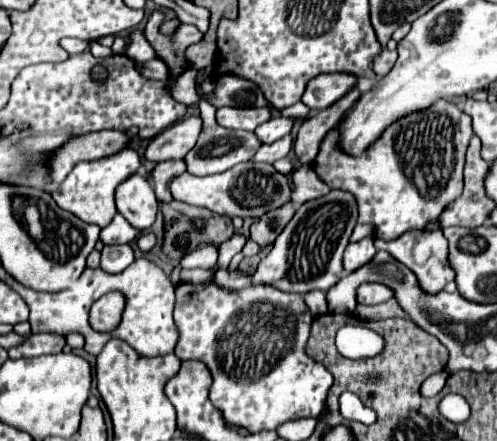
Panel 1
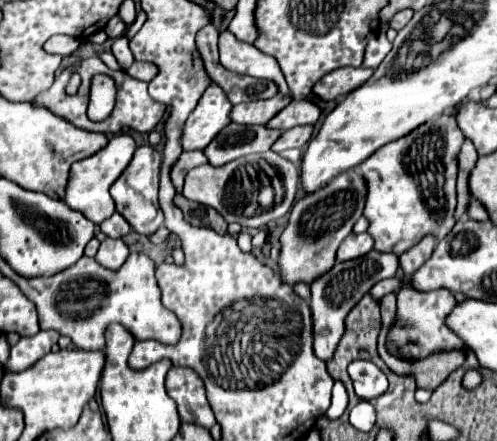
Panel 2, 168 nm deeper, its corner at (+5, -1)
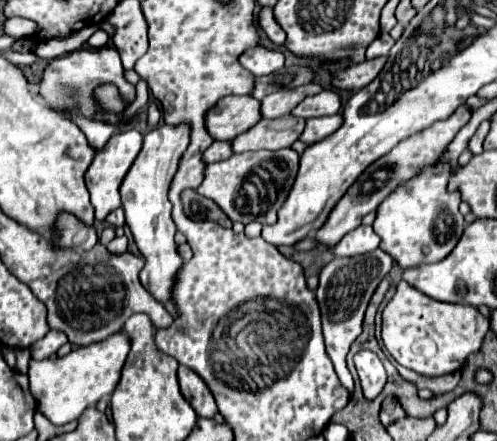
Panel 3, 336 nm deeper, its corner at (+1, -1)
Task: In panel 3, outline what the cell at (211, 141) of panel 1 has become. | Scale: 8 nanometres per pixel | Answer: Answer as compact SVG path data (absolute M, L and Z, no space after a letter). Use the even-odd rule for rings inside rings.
M284 115L278 119L260 119L250 131L238 135L232 141L234 153L258 151L258 149L282 149L290 147L300 139L306 121L294 115Z

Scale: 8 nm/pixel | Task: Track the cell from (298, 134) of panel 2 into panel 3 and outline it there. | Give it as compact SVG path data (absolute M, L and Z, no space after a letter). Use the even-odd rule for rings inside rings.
M342 113L326 115L326 117L312 117L306 121L306 129L300 139L312 145L312 143L322 141L328 135L332 135L336 129L340 129L340 125L342 125Z

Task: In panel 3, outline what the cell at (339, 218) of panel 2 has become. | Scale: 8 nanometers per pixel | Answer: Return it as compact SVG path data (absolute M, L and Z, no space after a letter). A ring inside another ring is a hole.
M464 105L458 107L448 119L434 123L432 127L420 131L420 135L412 135L412 139L404 139L400 141L388 155L380 157L376 163L372 163L372 167L368 167L360 179L348 189L348 193L344 195L344 199L338 201L338 205L332 209L328 221L316 231L316 239L324 245L336 245L348 231L356 229L362 221L362 217L370 211L376 211L378 205L400 185L404 185L408 179L416 177L424 167L432 165L438 161L438 157L444 153L444 149L452 143L452 139L456 137L456 133L470 121L472 111Z

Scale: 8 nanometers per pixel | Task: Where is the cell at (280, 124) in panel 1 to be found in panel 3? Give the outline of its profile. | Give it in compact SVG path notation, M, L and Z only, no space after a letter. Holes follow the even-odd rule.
M324 89L318 95L312 95L308 99L304 99L300 103L300 107L296 107L296 111L292 111L294 117L322 117L322 115L334 115L338 113L342 107L342 97L338 91L334 89Z

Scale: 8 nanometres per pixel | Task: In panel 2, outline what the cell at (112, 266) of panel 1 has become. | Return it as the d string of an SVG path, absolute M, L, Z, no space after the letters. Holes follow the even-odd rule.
M104 239L96 253L96 261L102 267L112 269L112 271L124 265L126 259L128 259L128 247L122 243L122 239Z

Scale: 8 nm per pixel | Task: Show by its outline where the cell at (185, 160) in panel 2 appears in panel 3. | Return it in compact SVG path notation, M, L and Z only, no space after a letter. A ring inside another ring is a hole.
M214 141L212 147L204 153L204 161L206 163L216 163L216 161L222 161L222 159L228 159L232 157L234 151L232 151L232 141Z

